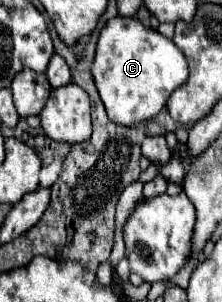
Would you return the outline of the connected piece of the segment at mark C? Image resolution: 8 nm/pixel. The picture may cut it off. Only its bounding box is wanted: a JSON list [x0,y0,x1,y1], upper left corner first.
[92,17,188,125]

